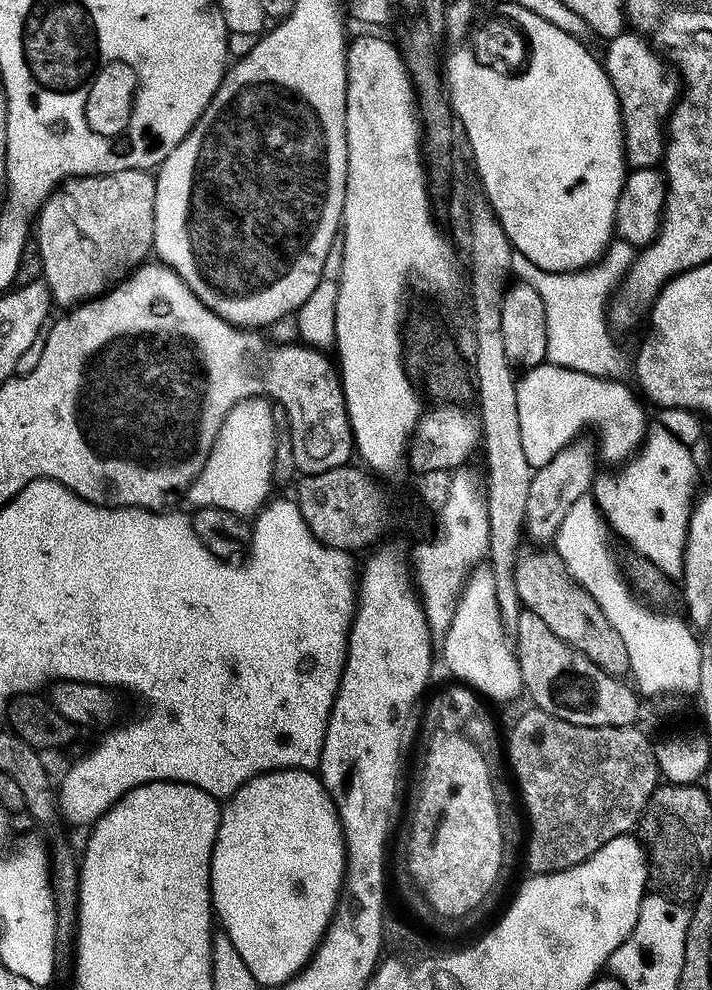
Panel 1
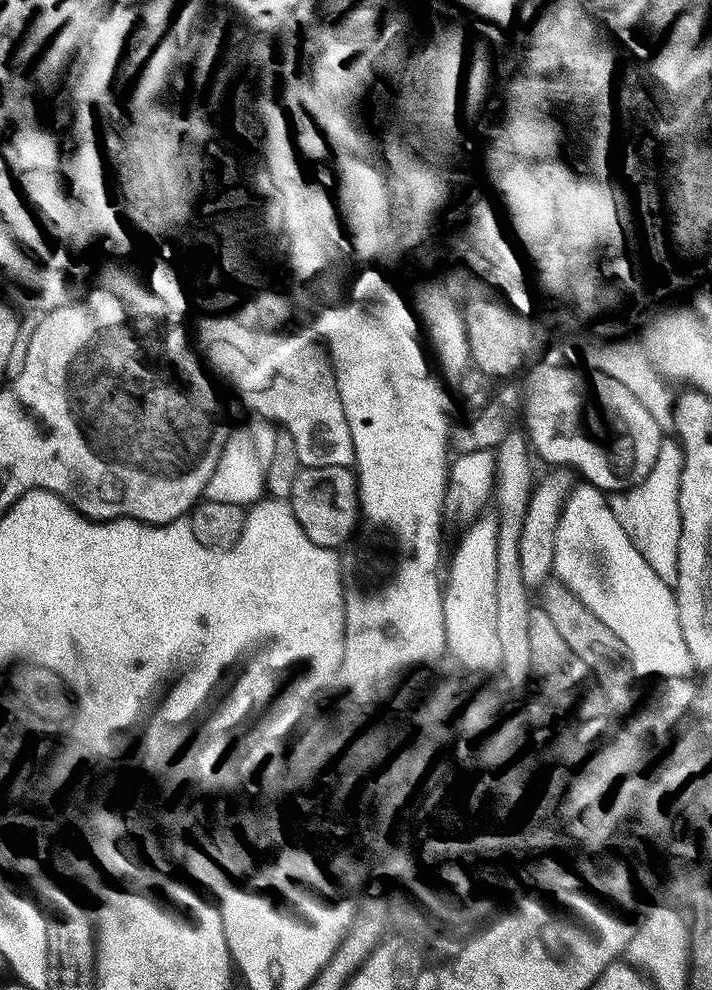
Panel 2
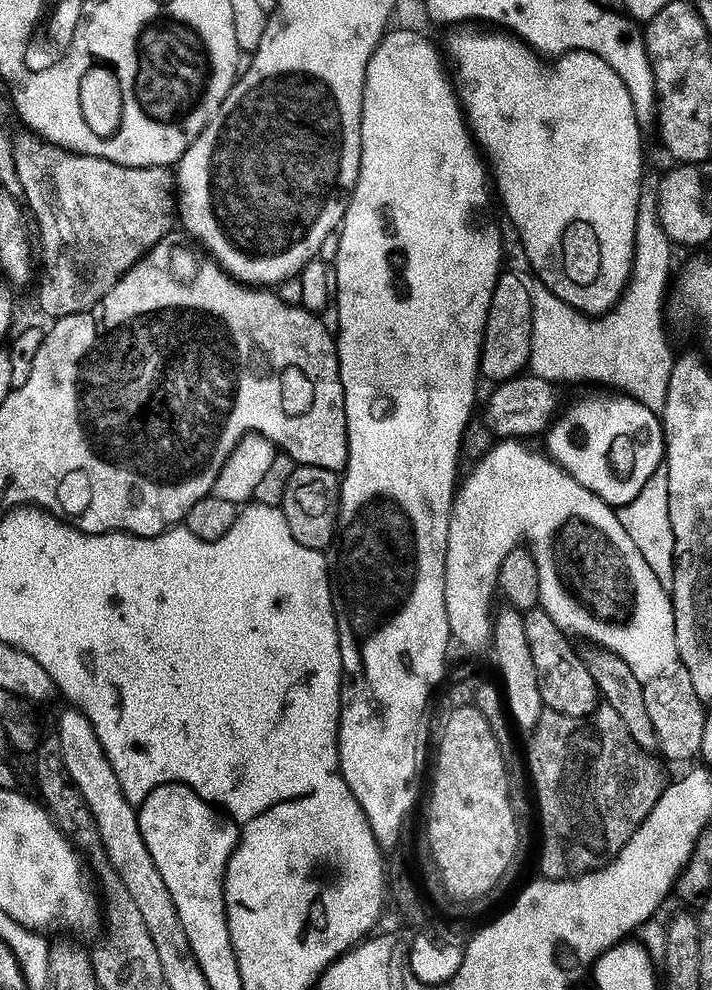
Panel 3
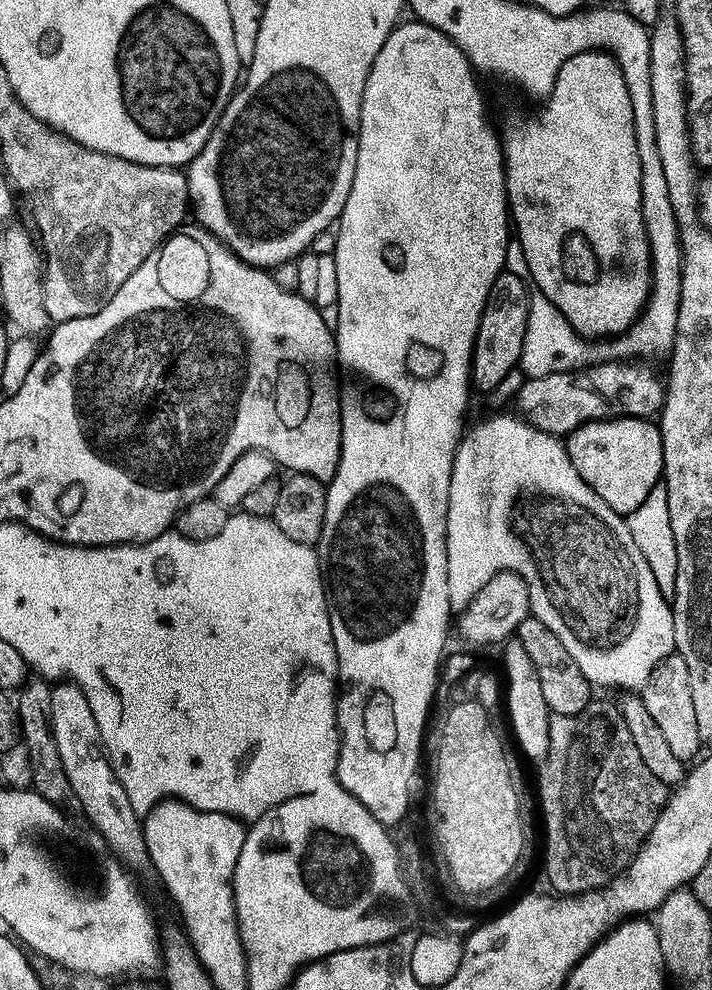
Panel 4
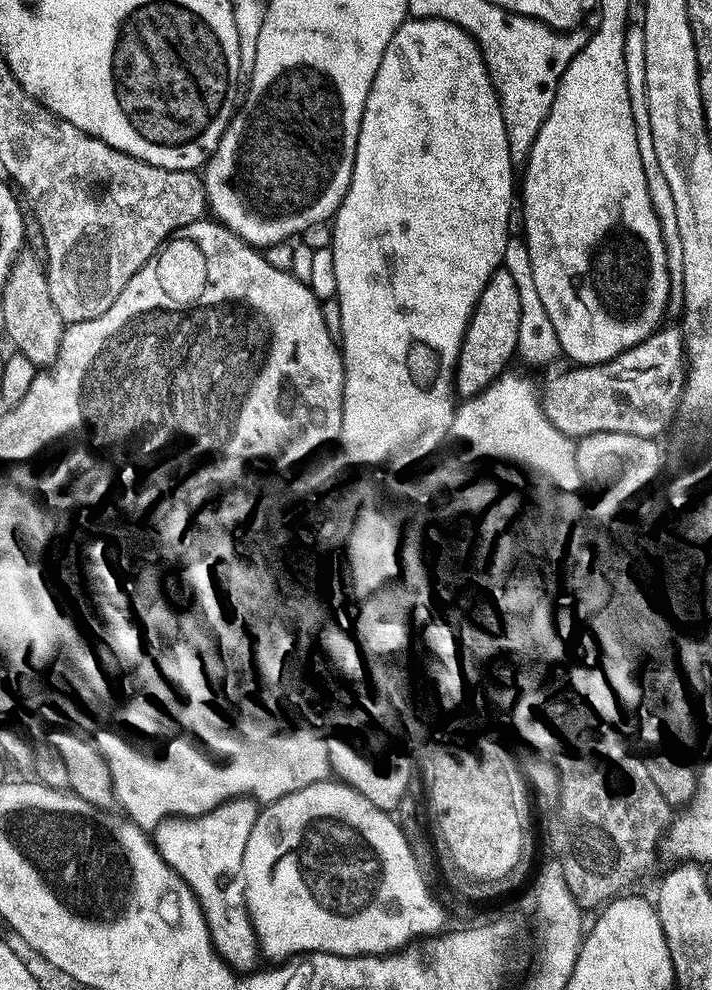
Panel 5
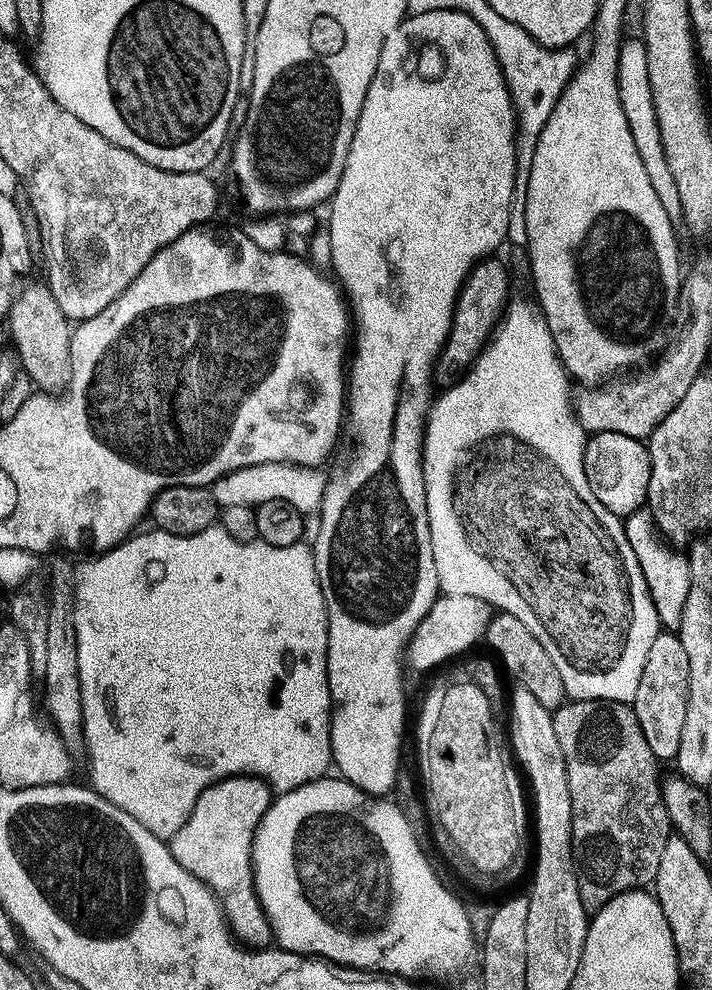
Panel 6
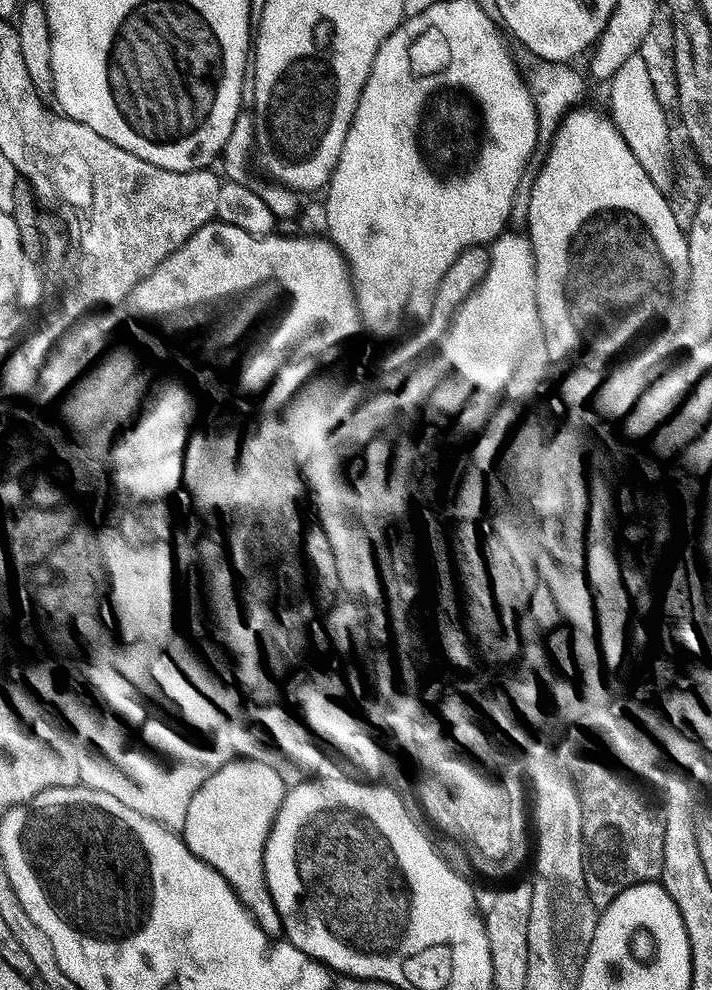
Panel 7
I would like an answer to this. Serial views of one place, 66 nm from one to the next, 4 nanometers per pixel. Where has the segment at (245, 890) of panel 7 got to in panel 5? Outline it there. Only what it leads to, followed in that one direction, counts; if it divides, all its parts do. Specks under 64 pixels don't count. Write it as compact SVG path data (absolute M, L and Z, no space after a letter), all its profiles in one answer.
M241 798L220 804L213 812L207 812L201 816L159 821L155 825L156 832L154 831L154 843L158 854L184 879L184 884L190 886L190 890L196 896L196 901L200 903L200 909L204 911L208 933L212 944L216 947L216 953L237 974L257 971L259 964L256 963L262 960L262 953L256 942L256 932L252 929L252 923L248 917L244 882L240 879L242 858L246 854L246 842L250 842L250 830L254 826L257 815L256 801L251 798Z

